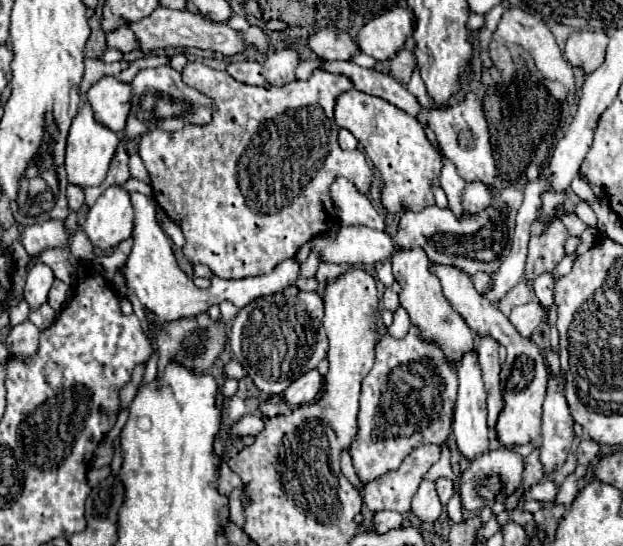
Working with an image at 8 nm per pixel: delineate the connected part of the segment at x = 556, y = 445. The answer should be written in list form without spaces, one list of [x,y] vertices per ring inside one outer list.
[[[547,348],[543,356],[545,356],[545,362],[547,362],[549,382],[547,382],[547,396],[545,396],[545,402],[543,402],[543,426],[541,426],[541,446],[539,446],[539,452],[541,452],[541,462],[545,466],[545,472],[551,472],[551,470],[559,468],[565,462],[569,446],[571,446],[571,442],[575,438],[575,432],[573,432],[573,416],[571,416],[567,400],[565,400],[565,388],[559,382],[559,372],[561,372],[559,354],[555,350]]]

